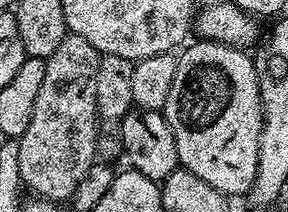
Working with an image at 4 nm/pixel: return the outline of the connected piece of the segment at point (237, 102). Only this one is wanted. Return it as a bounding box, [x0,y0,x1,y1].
[162,41,262,196]

